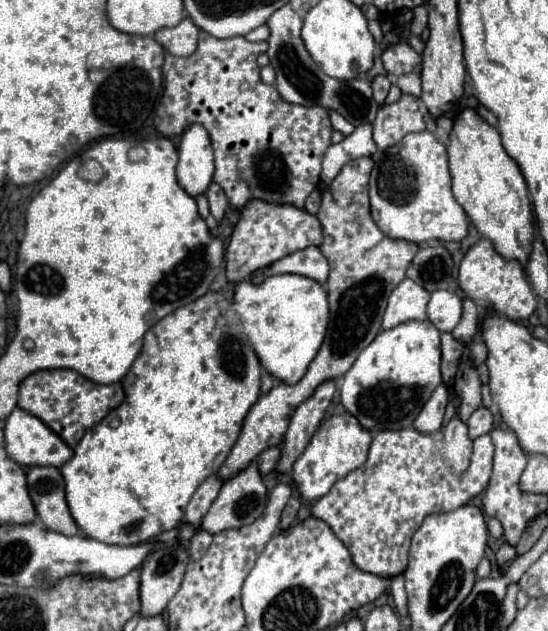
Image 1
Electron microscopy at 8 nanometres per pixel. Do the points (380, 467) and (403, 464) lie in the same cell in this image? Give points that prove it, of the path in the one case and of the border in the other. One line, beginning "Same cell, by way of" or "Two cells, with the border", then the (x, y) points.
Same cell, by way of (393, 466), (401, 462)

